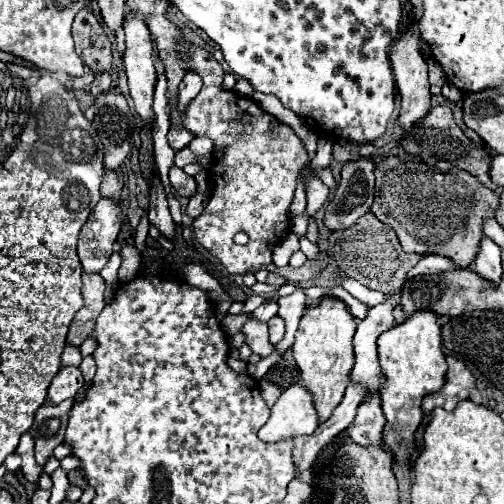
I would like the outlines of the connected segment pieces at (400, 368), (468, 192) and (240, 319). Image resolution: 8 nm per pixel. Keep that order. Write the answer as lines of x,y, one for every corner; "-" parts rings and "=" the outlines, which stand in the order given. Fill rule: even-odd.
432,310
414,312
402,324
396,324
378,338
380,366
386,374
386,384
380,392
382,410
386,416
384,442
388,450
400,462
410,462
418,456
414,452
414,432
422,422
422,398
430,392
438,392
444,386
446,376
446,356
442,350
442,332
438,316
=
388,156
376,166
376,196
372,214
394,228
404,252
440,254
452,258
460,268
470,268
484,238
484,220
496,216
500,196
486,188
476,176
460,168
446,172
418,160
=
226,314
222,322
222,328
224,332
226,332
226,335
231,336
240,332
242,326
247,321
248,317
248,314

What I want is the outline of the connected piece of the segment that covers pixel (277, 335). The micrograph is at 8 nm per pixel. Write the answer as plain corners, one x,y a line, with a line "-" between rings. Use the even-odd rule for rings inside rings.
274,316
270,322
268,322
268,328
270,328
270,340
274,344
278,344
282,338
284,338
284,320
280,316

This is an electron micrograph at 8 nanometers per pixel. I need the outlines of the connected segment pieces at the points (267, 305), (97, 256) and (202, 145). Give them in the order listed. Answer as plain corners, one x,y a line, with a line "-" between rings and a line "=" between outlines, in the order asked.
264,302
262,306
258,306
258,308
252,312
252,320
268,322
276,312
278,312
278,304
276,304
276,302
=
102,198
90,212
86,224
80,230
78,240
78,258
84,266
84,272
98,274
114,252
114,242
122,226
120,204
108,198
=
194,138
194,140
190,142
190,150
194,152
194,156
202,158
202,156
206,156
206,154
212,154
212,144
210,144
210,140
206,140
206,138

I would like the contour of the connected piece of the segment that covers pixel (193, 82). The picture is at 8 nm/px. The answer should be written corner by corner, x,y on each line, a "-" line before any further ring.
186,74
182,84
180,84
180,90
178,90
178,102
180,102
180,110
200,92
202,88
202,78
198,74

